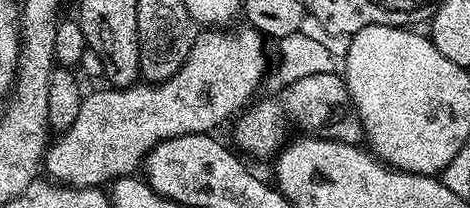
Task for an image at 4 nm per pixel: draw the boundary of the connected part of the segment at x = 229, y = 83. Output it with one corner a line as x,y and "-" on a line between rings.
246,25
240,27
240,31
235,32
231,32
231,29
200,30
198,34
196,34
193,49
189,49
189,57
185,61
185,65
181,65
181,69
177,73
173,73
173,77
169,77
163,83
142,85
143,87
139,87
140,85
111,87
110,89
106,89
107,91
96,89
91,96
83,97
83,104
81,105
81,109
77,112
77,117
73,120
73,125
58,136
59,143
52,142
50,146
48,146
47,153
43,157
43,167
45,168
46,174
50,176
52,180
69,187
99,187
100,185
107,185
114,180
134,176
136,172
138,172
135,170
137,170
138,167
140,170
140,168
144,166
147,155
161,141
172,139
173,137
181,137
182,135
205,135
214,132
216,130
214,127
221,126
230,115
233,115
232,117
238,116
240,112
248,106
249,101
256,98
255,90
257,90
258,87
262,88
264,86
265,76
269,71
267,51
263,48
263,43
265,44
264,36

